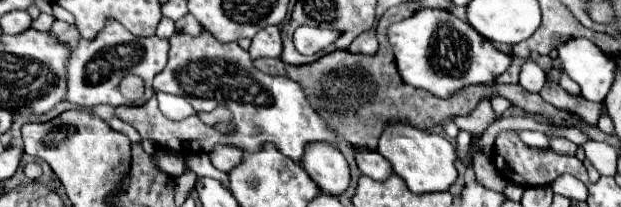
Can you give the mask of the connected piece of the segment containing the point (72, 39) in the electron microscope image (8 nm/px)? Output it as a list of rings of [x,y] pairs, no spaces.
[[[55,21],[49,33],[51,33],[55,39],[63,41],[63,43],[77,43],[77,41],[79,41],[79,31],[77,31],[77,27],[71,27],[71,25],[63,23],[63,21]]]

